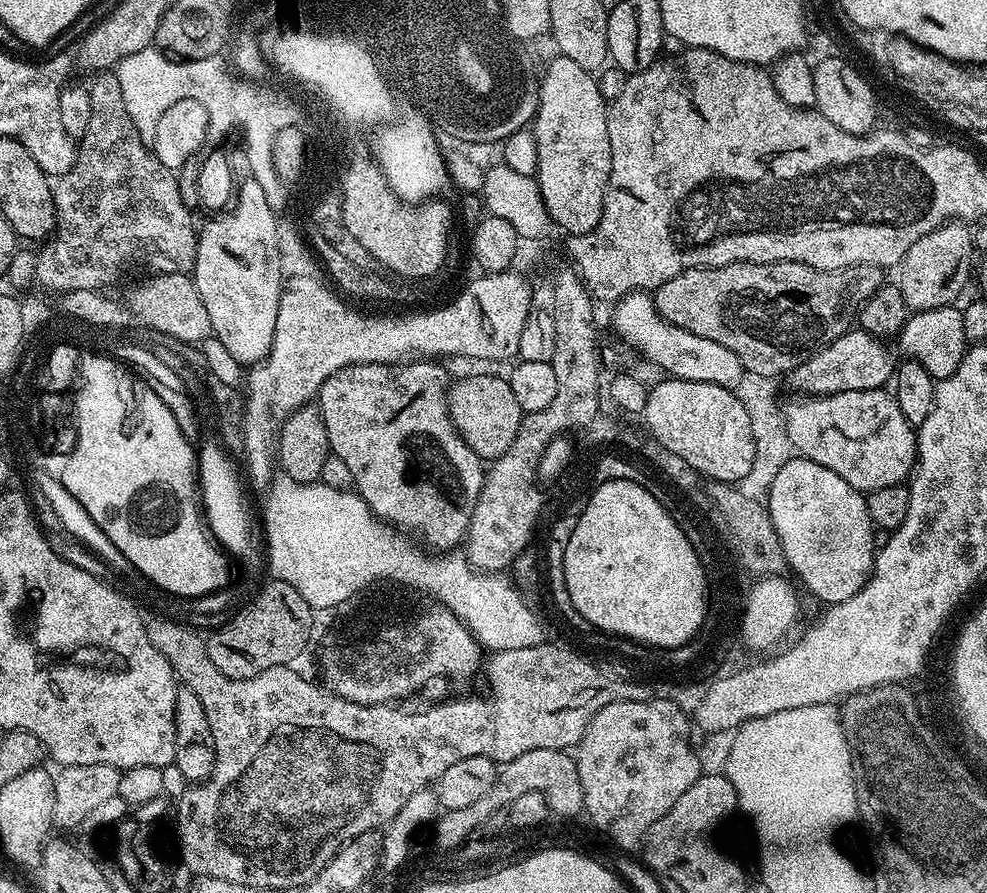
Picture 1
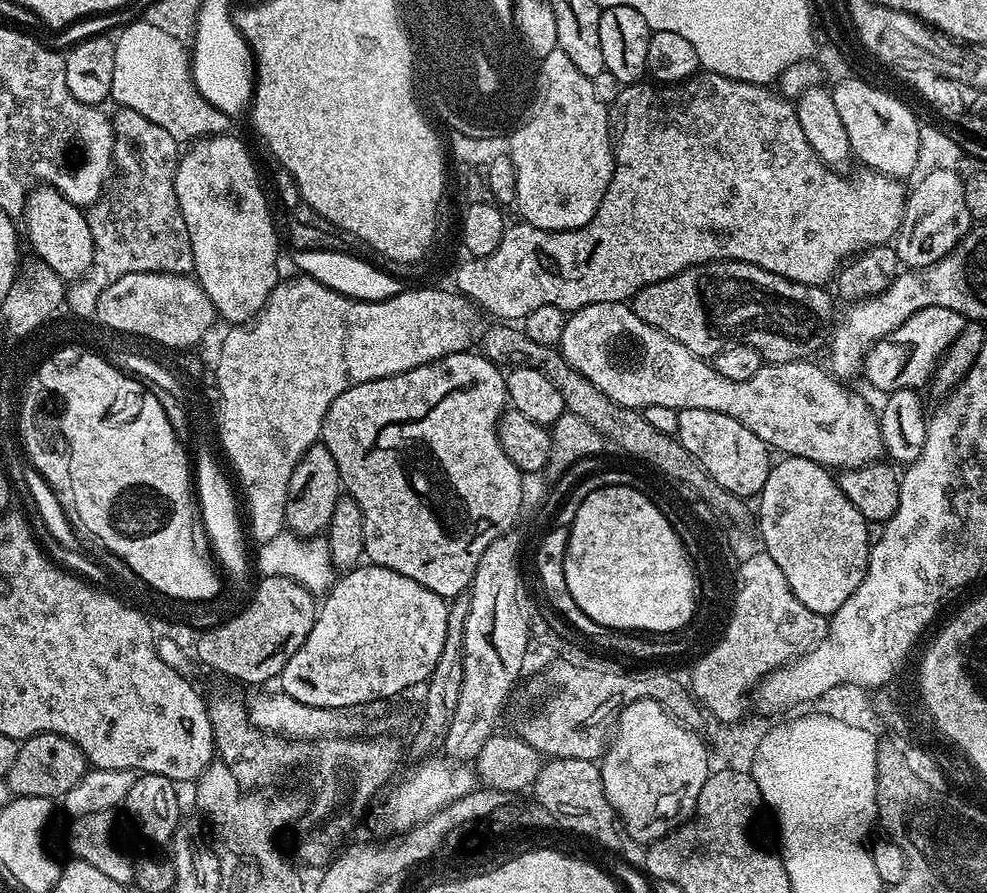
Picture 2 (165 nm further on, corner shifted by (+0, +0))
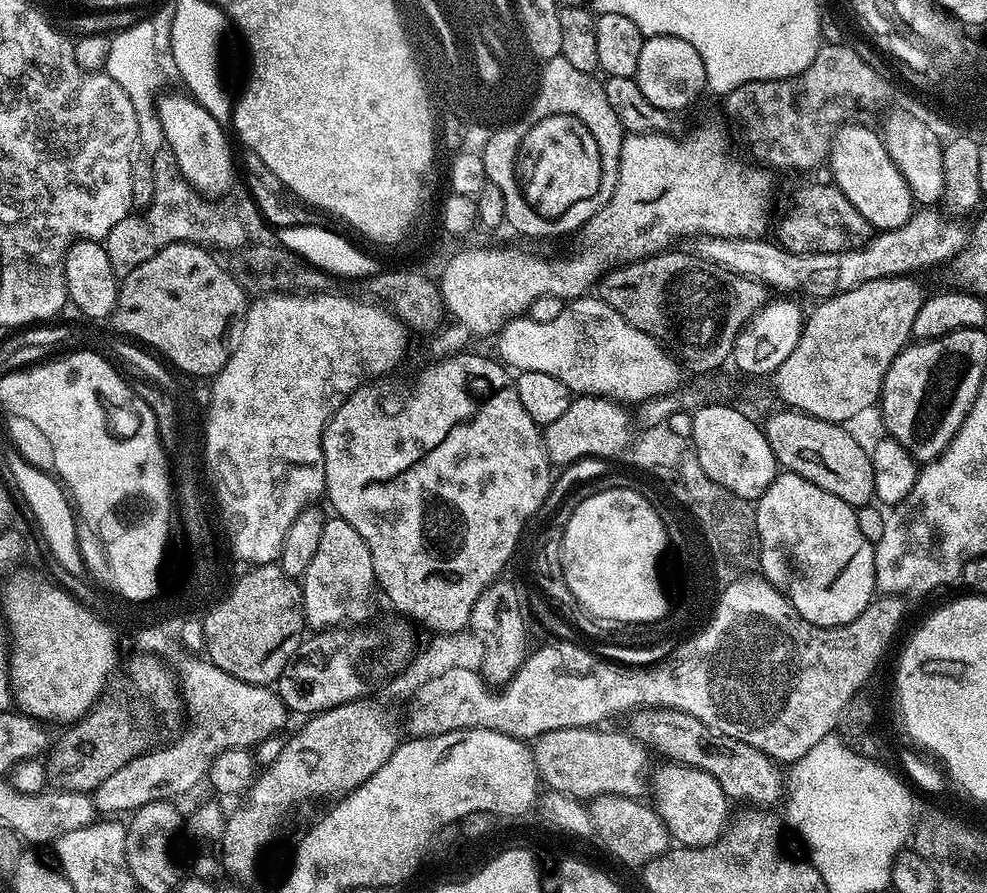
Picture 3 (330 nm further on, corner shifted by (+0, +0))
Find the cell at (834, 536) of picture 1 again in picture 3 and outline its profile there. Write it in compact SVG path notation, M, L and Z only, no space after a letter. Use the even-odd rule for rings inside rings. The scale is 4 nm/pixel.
M781 471L770 482L770 486L755 501L756 529L760 535L758 568L763 576L779 592L786 593L789 602L814 626L833 628L846 622L854 622L862 610L866 610L877 595L876 549L866 542L862 530L858 530L856 509L851 508L842 498L826 494L822 486L806 482L797 472Z

